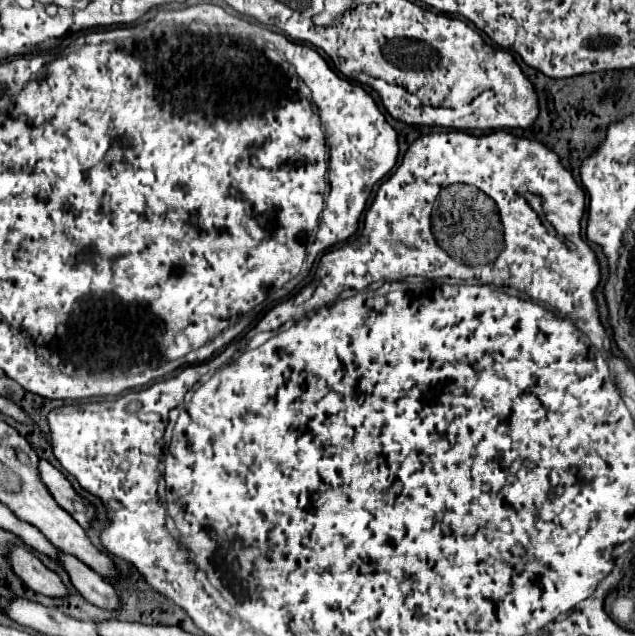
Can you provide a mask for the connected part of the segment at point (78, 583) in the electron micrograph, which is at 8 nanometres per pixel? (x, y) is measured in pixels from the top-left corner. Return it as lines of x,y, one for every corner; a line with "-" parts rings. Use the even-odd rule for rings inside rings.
59,551
61,563
65,567
65,571
71,577
73,587
95,607
99,609
107,609
107,611
119,611
121,609
121,601
119,601
119,593
113,585
109,585
101,575
97,575
93,569
89,569
85,563
77,561
77,557
65,555
63,551

